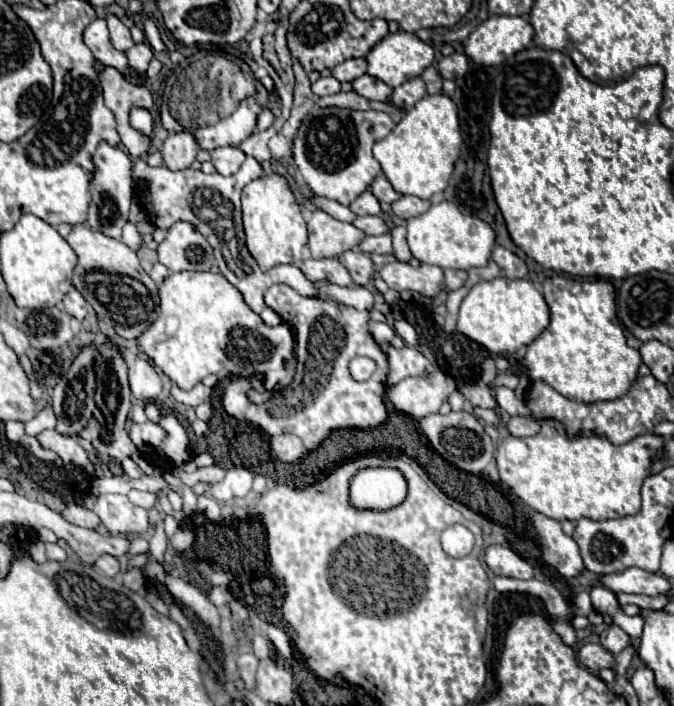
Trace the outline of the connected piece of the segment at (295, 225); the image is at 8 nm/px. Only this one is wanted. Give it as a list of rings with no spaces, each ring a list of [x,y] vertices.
[[[269,174],[259,180],[253,180],[245,186],[241,200],[243,200],[245,242],[251,256],[257,260],[259,268],[267,272],[279,264],[301,262],[303,246],[307,244],[307,226],[285,178]]]

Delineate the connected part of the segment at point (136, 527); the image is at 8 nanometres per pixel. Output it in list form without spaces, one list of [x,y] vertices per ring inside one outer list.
[[[123,494],[97,496],[93,512],[99,514],[101,524],[111,534],[133,536],[133,534],[141,534],[143,530],[149,528],[147,510],[131,504],[129,498]]]

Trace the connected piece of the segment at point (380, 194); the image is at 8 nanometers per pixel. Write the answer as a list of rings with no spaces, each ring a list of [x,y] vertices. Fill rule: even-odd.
[[[383,172],[377,174],[377,178],[375,178],[373,184],[369,186],[369,190],[373,192],[373,196],[375,196],[379,202],[387,202],[387,204],[391,204],[391,202],[395,202],[397,198],[401,198],[401,194],[397,194],[397,192],[389,186],[389,180],[385,178]]]

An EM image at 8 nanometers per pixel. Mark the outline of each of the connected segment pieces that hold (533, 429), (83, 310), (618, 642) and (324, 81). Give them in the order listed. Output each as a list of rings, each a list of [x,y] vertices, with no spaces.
[[[515,416],[515,418],[509,420],[507,430],[509,430],[513,436],[535,436],[535,434],[539,432],[539,424],[537,424],[535,420]]]
[[[71,288],[71,290],[65,294],[63,304],[65,304],[65,310],[67,310],[73,318],[77,318],[77,320],[83,320],[83,318],[87,316],[87,302],[83,300],[83,296],[81,296],[75,288]]]
[[[611,624],[611,626],[607,626],[601,634],[599,634],[599,638],[601,638],[601,646],[605,648],[605,650],[609,650],[611,654],[619,654],[625,646],[629,646],[629,642],[631,642],[631,638],[619,628],[619,626],[615,626],[615,624]]]
[[[327,76],[327,78],[319,78],[311,88],[313,88],[313,94],[317,96],[331,96],[341,90],[341,84],[333,76]]]

